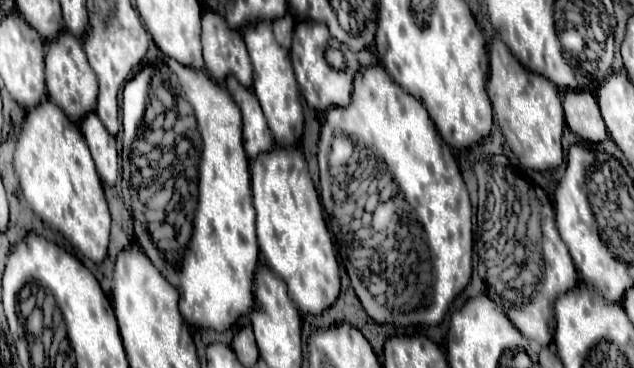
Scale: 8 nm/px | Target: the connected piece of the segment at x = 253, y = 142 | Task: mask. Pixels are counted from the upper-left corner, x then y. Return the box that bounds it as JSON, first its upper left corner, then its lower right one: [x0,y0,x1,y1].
[227,76,275,160]

